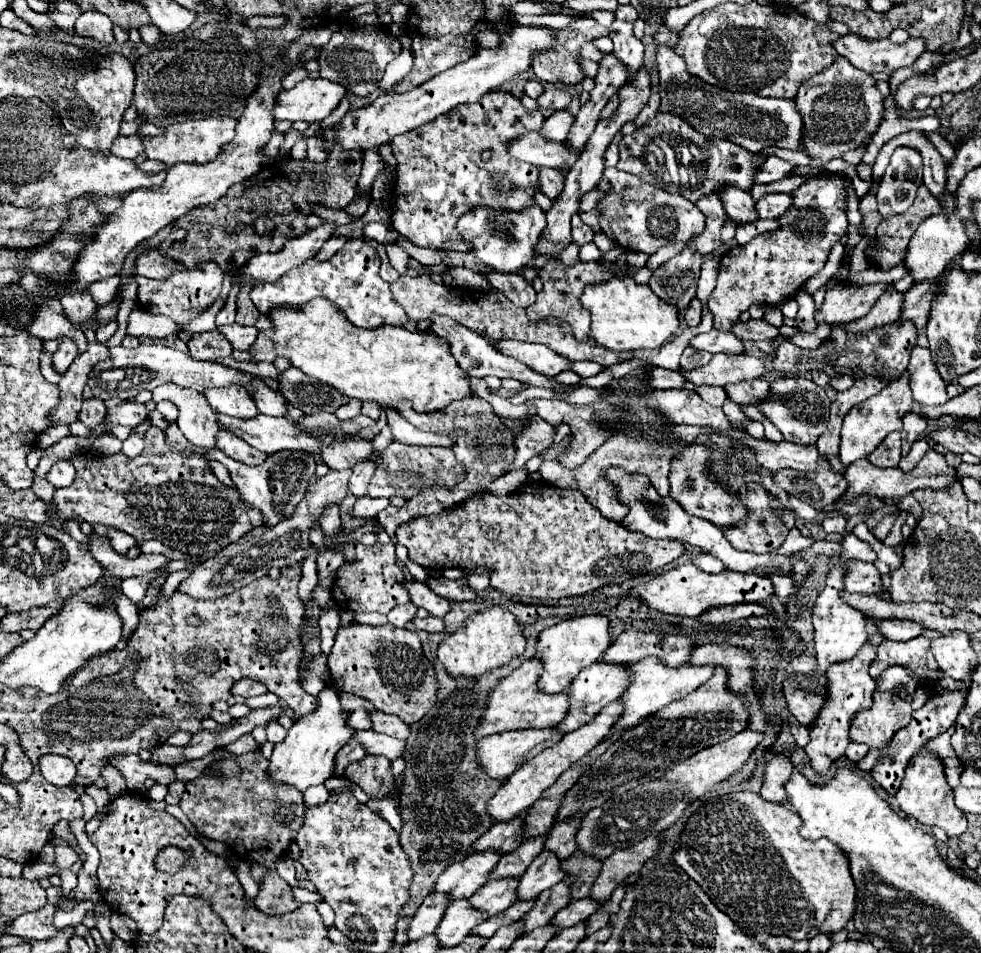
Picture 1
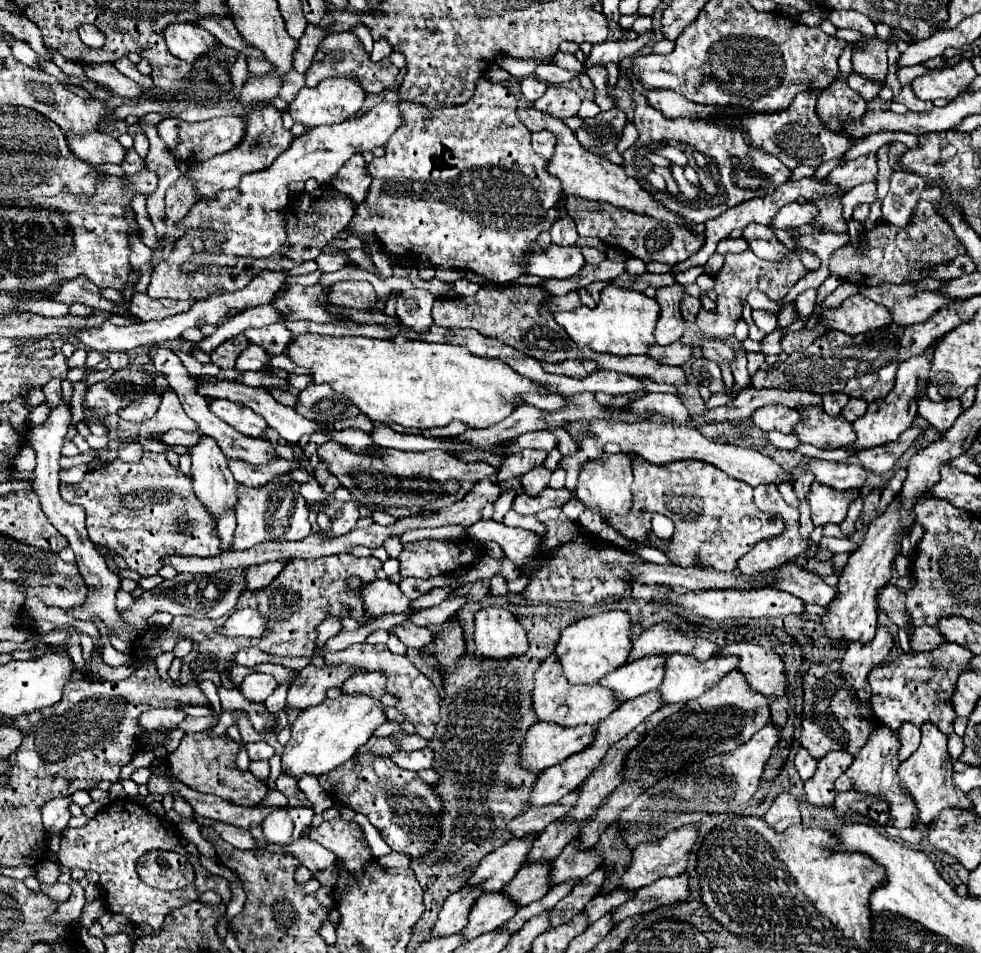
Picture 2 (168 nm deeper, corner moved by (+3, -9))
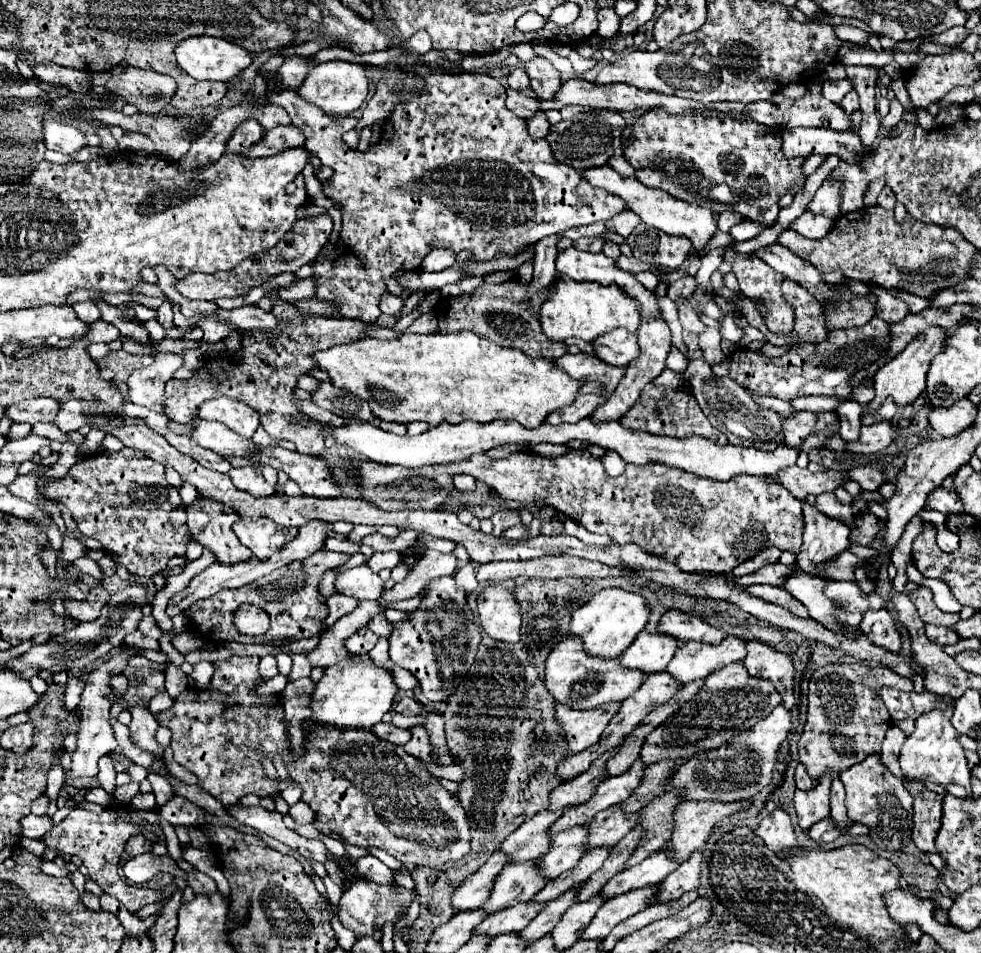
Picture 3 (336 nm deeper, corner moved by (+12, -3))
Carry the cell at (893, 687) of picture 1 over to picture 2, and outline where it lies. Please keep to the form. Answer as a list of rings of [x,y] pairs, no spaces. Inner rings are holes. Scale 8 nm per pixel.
[[[880,725],[868,735],[866,745],[858,751],[858,755],[854,757],[846,773],[852,777],[852,785],[862,793],[886,797],[890,803],[890,815],[894,817],[894,825],[908,827],[908,825],[914,825],[914,803],[910,801],[910,797],[906,797],[906,789],[902,789],[902,783],[898,781],[898,775],[896,775],[896,769],[900,765],[898,749],[900,749],[900,739],[896,731]]]

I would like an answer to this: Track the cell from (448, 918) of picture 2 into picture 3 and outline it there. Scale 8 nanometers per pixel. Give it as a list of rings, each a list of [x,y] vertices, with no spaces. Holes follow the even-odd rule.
[[[505,853],[491,855],[489,861],[469,879],[465,879],[465,883],[461,883],[461,889],[453,893],[453,907],[457,907],[457,911],[469,911],[481,907],[489,899],[493,883],[499,877],[501,869],[509,865],[509,859],[511,857]]]

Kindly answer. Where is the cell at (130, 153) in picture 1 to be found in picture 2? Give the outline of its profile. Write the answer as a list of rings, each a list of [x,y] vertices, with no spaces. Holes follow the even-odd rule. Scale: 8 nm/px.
[[[90,133],[82,137],[68,135],[66,139],[76,157],[82,157],[84,161],[90,161],[94,165],[104,165],[104,163],[122,165],[126,157],[126,149],[118,143],[118,139],[114,139],[108,133]]]

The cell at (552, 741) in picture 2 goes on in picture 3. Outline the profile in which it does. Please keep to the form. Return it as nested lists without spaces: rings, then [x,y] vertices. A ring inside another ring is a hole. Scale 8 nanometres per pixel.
[[[557,703],[557,723],[563,727],[567,733],[567,745],[571,753],[585,751],[587,747],[595,745],[609,721],[615,717],[619,711],[621,703],[605,703],[593,709],[571,709],[565,707],[563,703]]]

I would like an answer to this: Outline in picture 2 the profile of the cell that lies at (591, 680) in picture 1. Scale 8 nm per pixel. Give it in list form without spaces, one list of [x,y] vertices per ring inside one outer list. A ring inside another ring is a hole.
[[[644,657],[624,663],[614,669],[614,673],[604,675],[598,685],[610,689],[620,703],[640,697],[658,689],[662,681],[662,661],[664,657]]]

